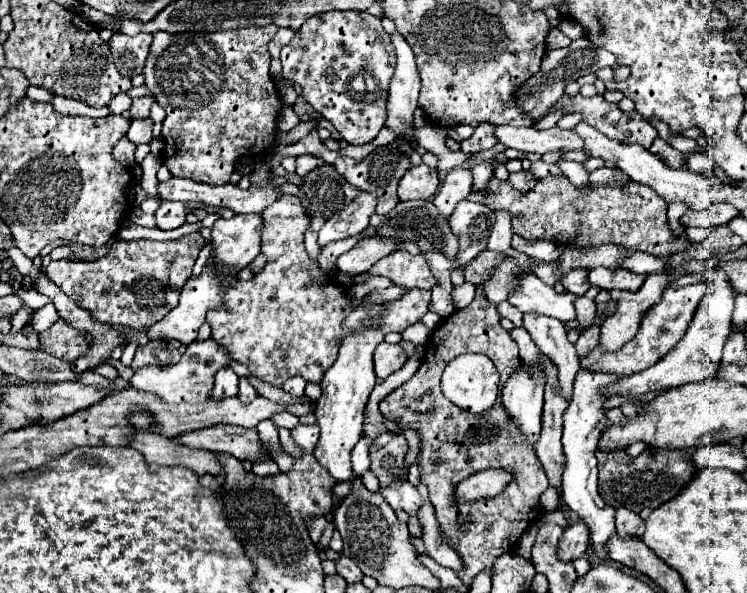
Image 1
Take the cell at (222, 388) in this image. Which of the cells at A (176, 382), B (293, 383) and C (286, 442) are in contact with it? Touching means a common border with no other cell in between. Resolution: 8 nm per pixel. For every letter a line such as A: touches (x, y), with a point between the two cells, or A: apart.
A: touches (214, 377)
B: apart
C: apart

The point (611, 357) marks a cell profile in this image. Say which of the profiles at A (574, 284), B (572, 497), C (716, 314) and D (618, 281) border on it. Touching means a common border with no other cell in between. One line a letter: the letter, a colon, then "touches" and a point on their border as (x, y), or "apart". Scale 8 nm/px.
A: apart
B: touches (597, 372)
C: touches (674, 342)
D: apart

